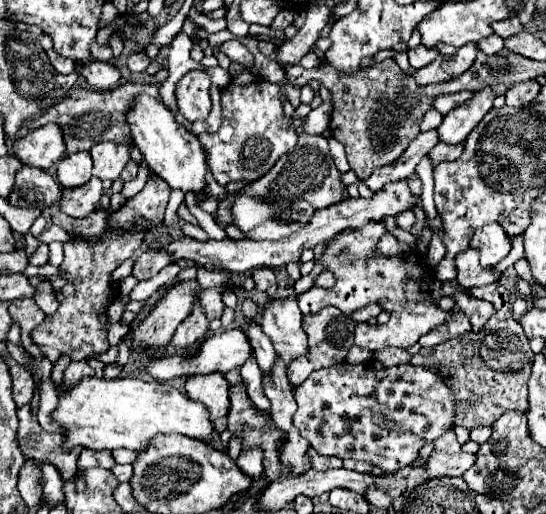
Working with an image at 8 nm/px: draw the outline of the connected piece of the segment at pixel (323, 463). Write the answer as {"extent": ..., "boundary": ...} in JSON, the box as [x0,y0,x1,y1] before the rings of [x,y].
{"extent":[310,452,342,470],"boundary":[[[310,452],[310,458],[312,458],[312,466],[316,470],[328,470],[328,468],[342,468],[342,460],[340,458],[334,458],[334,456],[322,456],[322,454],[314,454]]]}

